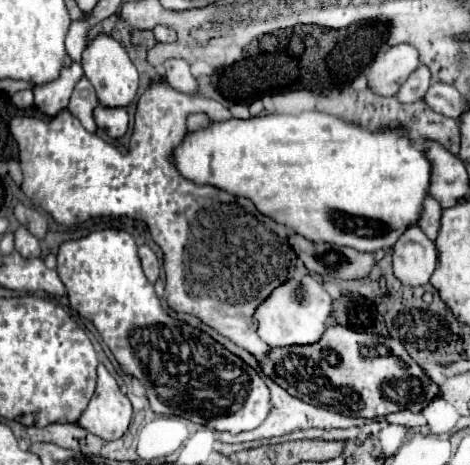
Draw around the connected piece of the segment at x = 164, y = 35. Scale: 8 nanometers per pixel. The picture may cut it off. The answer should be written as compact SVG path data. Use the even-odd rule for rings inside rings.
M159 25L159 27L153 29L153 33L155 33L155 39L157 39L159 43L171 43L171 41L177 39L175 31L169 29L169 27L161 27L161 25Z

